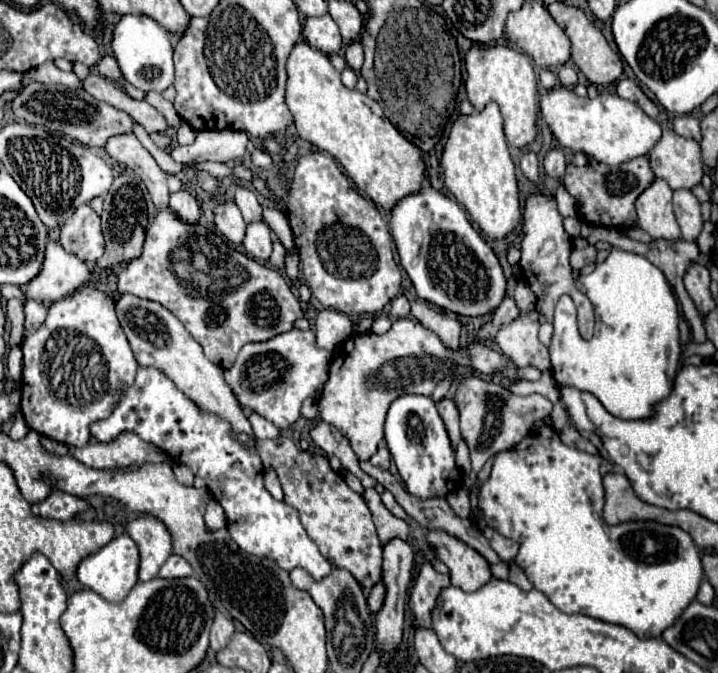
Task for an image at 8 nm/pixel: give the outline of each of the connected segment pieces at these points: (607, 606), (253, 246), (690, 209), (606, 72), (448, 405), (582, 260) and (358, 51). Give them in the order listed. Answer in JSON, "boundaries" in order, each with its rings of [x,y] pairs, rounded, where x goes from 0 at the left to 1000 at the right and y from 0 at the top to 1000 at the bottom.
{"boundaries":[[[[766,632],[744,634],[713,667],[688,679],[682,709],[666,724],[666,753],[680,783],[724,807],[719,840],[738,860],[741,872],[755,878],[766,896],[788,914],[816,914],[852,929],[866,929],[889,947],[919,947],[928,929],[961,899],[978,863],[978,834],[964,798],[947,783],[914,774],[875,774],[844,780],[838,771],[841,721],[836,703],[838,679],[791,664]]],[[[354,331],[343,337],[343,358],[340,370],[345,379],[351,379],[357,388],[370,388],[379,379],[379,343],[370,331]]],[[[944,281],[939,284],[939,316],[950,343],[953,358],[969,358],[975,343],[978,343],[978,316],[975,316],[975,302],[964,290],[964,284]]],[[[783,1],[772,4],[772,7],[763,7],[763,16],[766,22],[772,25],[772,31],[788,46],[788,52],[794,55],[797,61],[797,91],[802,94],[802,100],[813,108],[813,114],[819,117],[819,123],[825,126],[847,126],[852,120],[858,120],[864,111],[866,111],[866,88],[861,85],[861,79],[850,70],[850,64],[844,61],[844,55],[838,52],[838,46],[825,37],[816,25],[816,19],[805,10],[797,10],[797,7],[788,7]]],[[[627,593],[613,596],[607,605],[610,605],[610,614],[613,614],[613,620],[616,620],[618,632],[621,632],[621,640],[624,640],[624,646],[627,646],[630,664],[635,667],[635,661],[638,661],[638,655],[641,655],[641,637],[638,637],[638,608],[635,608],[635,602],[632,602]]],[[[819,364],[816,370],[799,370],[794,379],[794,394],[802,403],[819,391],[827,391],[827,388],[830,388],[830,370],[825,364]]],[[[490,61],[487,67],[482,67],[479,88],[493,103],[493,108],[501,108],[501,100],[504,100],[504,91],[507,91],[507,76],[504,76],[501,61]]]]}

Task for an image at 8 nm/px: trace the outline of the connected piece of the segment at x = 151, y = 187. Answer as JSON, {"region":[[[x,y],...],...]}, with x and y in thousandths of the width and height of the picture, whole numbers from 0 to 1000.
{"region":[[[170,198],[159,201],[148,210],[145,224],[164,239],[167,245],[184,251],[189,260],[198,263],[203,272],[212,299],[220,314],[228,314],[234,305],[234,278],[231,278],[231,257],[220,248],[220,242],[212,236],[212,230],[198,218],[198,212],[189,207],[187,198]]]}

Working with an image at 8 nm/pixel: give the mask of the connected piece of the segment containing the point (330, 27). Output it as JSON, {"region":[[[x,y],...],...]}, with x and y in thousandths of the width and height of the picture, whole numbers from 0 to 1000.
{"region":[[[460,22],[429,25],[423,31],[423,52],[437,73],[446,73],[454,82],[471,79],[476,73],[476,55],[471,37]]]}

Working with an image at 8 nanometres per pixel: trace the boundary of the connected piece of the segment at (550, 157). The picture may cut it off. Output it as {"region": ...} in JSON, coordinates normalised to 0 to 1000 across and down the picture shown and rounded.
{"region":[[[780,218],[769,221],[758,233],[755,242],[758,242],[758,251],[760,251],[760,257],[766,263],[772,263],[772,266],[783,266],[786,263],[786,254],[788,254],[788,230],[786,230],[786,224]]]}

